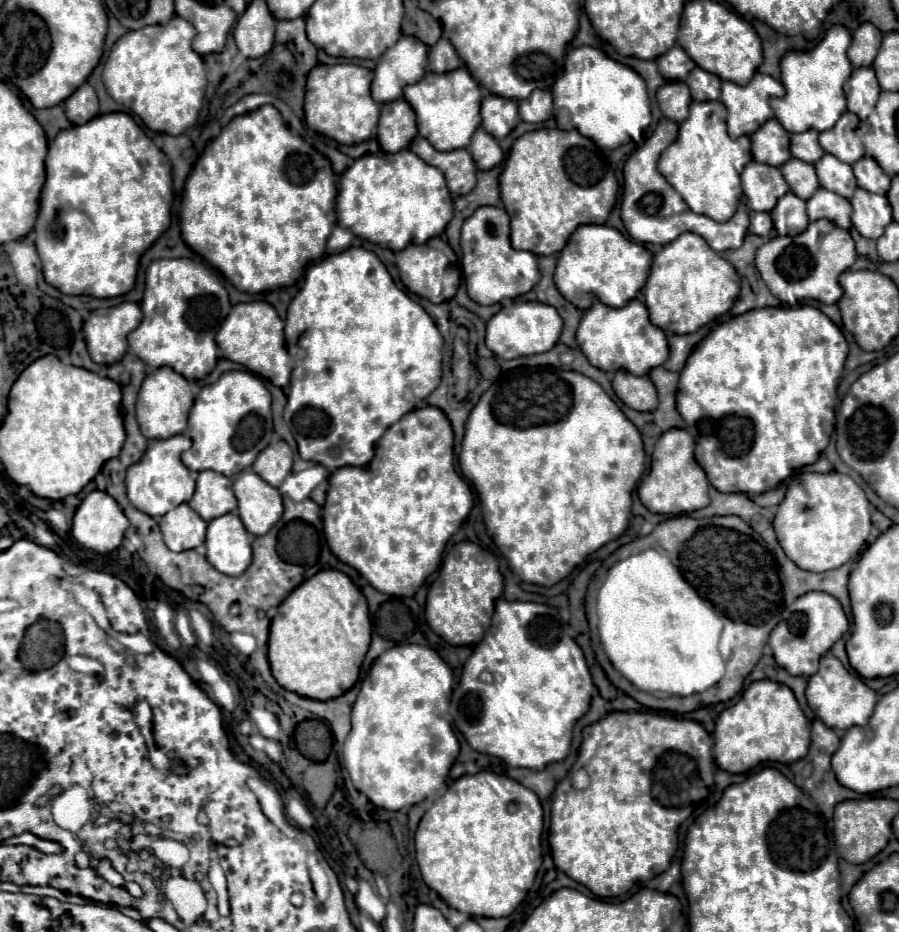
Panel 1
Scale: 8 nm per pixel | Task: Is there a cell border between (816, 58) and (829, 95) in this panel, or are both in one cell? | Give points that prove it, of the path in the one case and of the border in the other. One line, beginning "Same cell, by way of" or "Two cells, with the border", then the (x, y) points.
Same cell, by way of (819, 77)

